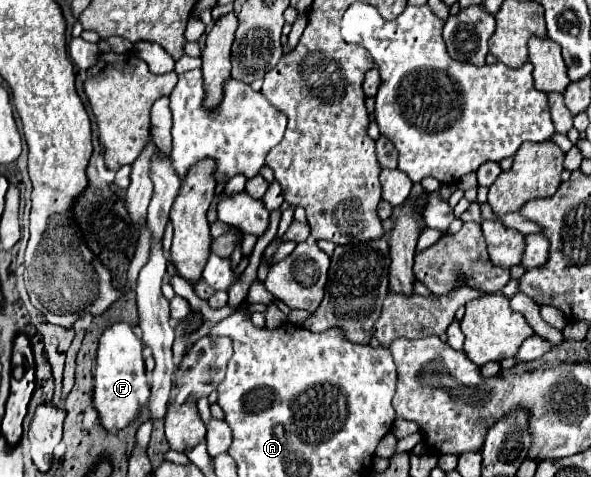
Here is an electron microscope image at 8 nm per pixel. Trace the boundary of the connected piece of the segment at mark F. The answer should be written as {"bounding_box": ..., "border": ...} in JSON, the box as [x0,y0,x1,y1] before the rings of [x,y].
{"bounding_box":[93,323,149,433],"border":[[[115,323],[105,329],[99,339],[97,363],[93,371],[93,405],[99,411],[101,423],[107,431],[115,433],[129,425],[139,409],[149,399],[149,383],[145,379],[145,363],[143,363],[143,343],[135,337],[129,323]]]}

